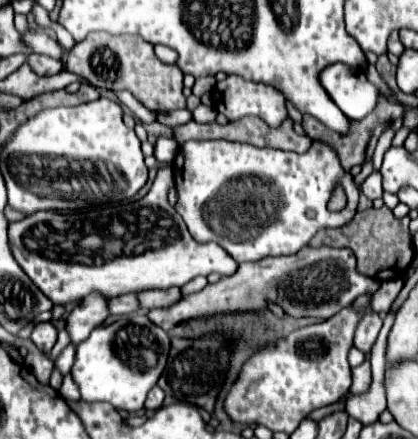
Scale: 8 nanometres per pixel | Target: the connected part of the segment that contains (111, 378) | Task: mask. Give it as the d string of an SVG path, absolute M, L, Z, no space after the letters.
M130 313L122 315L114 323L106 327L96 327L86 341L78 345L76 361L72 367L72 377L80 385L80 393L84 401L108 401L116 409L124 409L130 413L136 413L144 407L148 391L156 385L160 379L166 361L170 353L170 337L166 331L162 331L158 325L154 325L144 313Z

